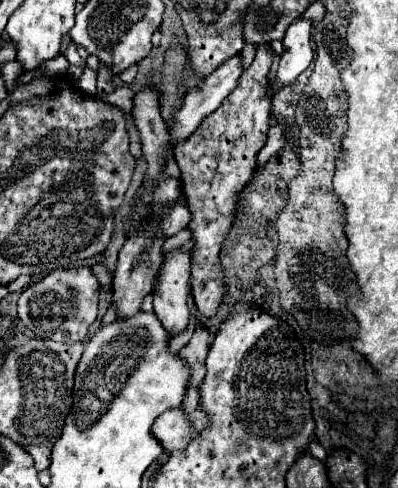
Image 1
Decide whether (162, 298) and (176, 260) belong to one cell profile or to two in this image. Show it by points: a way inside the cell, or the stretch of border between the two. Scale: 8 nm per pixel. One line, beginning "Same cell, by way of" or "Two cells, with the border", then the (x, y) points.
Same cell, by way of (169, 280)

